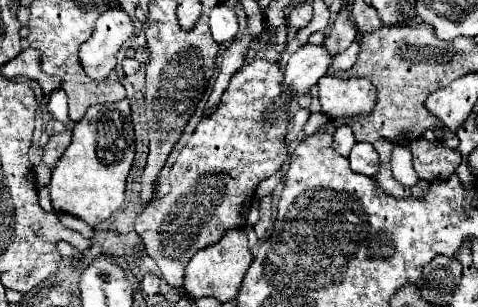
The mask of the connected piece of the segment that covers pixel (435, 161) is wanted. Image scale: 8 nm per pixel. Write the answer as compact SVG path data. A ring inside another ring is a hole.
M424 138L414 140L410 145L414 171L424 181L434 181L438 175L448 177L461 163L462 155L457 149L448 149L442 143L428 143Z

